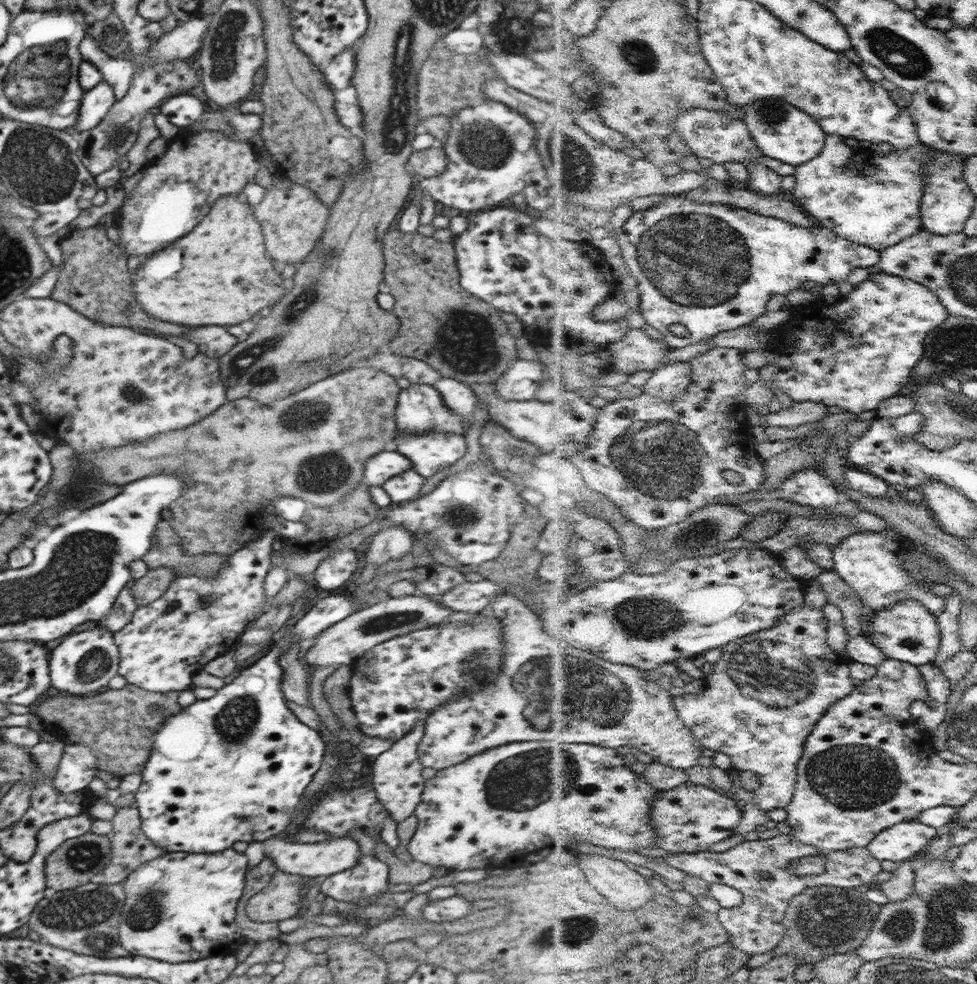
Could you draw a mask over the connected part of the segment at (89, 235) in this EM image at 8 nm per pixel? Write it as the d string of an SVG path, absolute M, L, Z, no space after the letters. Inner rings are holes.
M88 227L69 229L62 234L59 246L63 252L64 267L58 273L59 282L53 299L64 301L90 320L110 326L130 326L146 328L160 334L188 334L190 328L168 324L162 320L152 320L134 300L132 294L132 273L126 265L127 254L124 249L108 238L105 229Z

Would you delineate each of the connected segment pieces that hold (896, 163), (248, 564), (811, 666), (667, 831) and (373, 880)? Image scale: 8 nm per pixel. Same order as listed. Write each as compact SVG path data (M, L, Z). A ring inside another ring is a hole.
M829 134L827 147L823 151L824 156L798 167L795 174L797 187L793 193L799 204L820 219L823 226L860 244L886 251L887 248L903 243L907 238L912 238L925 229L923 198L927 176L929 176L927 160L934 150L933 147L924 143L904 152L894 150L884 156L884 154L876 154L872 148L865 148L861 144L857 148L852 148L844 137Z
M265 530L256 540L235 551L215 577L195 574L177 575L164 594L149 605L138 607L130 624L113 632L119 652L118 674L127 682L150 692L183 691L193 684L193 676L211 660L231 652L256 620L262 615L263 606L269 603L264 590L264 579L272 568L271 553L275 531Z
M805 604L790 614L787 614L778 627L772 628L768 631L752 634L739 638L726 646L722 646L722 651L726 652L725 655L719 660L713 672L706 678L706 689L698 694L684 693L683 695L675 696L676 706L679 708L679 715L683 717L683 721L691 728L696 735L696 738L703 744L704 747L713 749L717 752L724 752L732 758L732 766L738 771L752 771L759 776L760 786L754 792L756 804L764 810L776 810L776 808L786 808L792 804L795 799L795 792L799 784L799 762L803 759L804 753L807 751L807 742L809 736L814 732L816 725L823 719L823 716L839 703L840 700L846 699L855 690L856 685L852 682L853 674L851 667L853 662L850 661L845 655L836 652L832 645L829 643L829 621L824 609L814 609L813 606Z
M694 782L685 783L684 786L664 790L663 794L655 800L653 811L653 823L657 830L659 840L655 842L656 848L670 850L672 853L699 853L710 850L710 846L734 836L741 830L744 812L738 806L735 798L730 798L727 792L718 790L712 785L694 784Z
M362 854L359 863L348 870L327 876L321 885L321 891L337 901L356 903L362 898L375 898L383 894L388 885L388 865L374 855Z

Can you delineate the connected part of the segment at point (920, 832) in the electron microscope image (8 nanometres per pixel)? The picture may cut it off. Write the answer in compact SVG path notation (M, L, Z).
M922 820L918 821L904 821L898 823L895 827L887 828L886 831L881 832L876 840L868 848L874 853L874 856L882 860L892 860L894 862L904 862L912 859L915 854L922 852L928 844L932 845L942 831L939 828L933 827L929 824L924 824Z

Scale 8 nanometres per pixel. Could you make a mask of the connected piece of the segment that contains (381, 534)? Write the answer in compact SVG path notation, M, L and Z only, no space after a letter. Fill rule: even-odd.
M404 525L382 529L365 546L366 563L380 566L401 559L411 553L412 541L413 538Z

